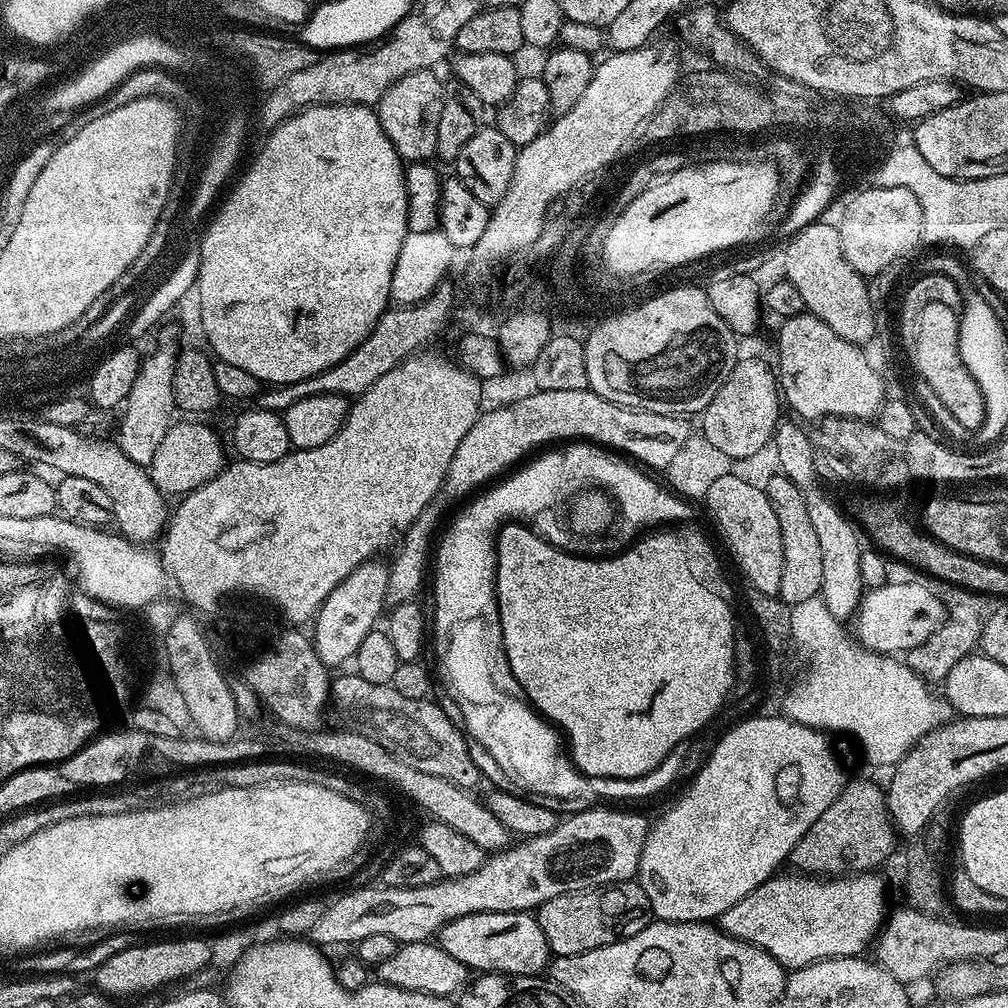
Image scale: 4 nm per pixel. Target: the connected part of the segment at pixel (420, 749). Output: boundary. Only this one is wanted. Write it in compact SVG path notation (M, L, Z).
M351 674L336 676L331 681L330 700L356 723L353 725L359 731L377 740L390 750L390 754L394 754L394 758L406 762L406 766L414 766L414 770L422 770L422 774L434 774L449 780L459 788L475 789L480 772L468 757L469 741L461 725L455 719L452 721L438 705L431 704L431 699L402 698L402 694L389 685L375 685L357 674Z

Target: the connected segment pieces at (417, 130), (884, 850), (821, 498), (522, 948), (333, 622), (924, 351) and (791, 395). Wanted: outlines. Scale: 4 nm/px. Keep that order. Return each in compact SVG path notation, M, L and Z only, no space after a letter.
M425 70L398 78L398 82L394 82L390 90L382 94L379 104L375 105L374 111L382 130L386 138L390 138L401 161L424 162L429 159L428 155L431 157L436 151L438 114L446 95L445 85L442 80L440 84L436 74L435 71Z
M849 779L842 794L826 809L826 814L802 834L790 857L795 871L800 874L823 874L840 878L845 874L868 874L884 864L896 848L898 833L888 815L886 792L868 780Z
M795 419L787 420L776 427L774 448L776 444L776 464L780 467L777 469L788 476L790 482L794 482L798 490L802 490L802 498L806 498L806 506L810 510L814 530L818 530L818 543L822 549L822 586L819 596L826 602L826 610L830 610L830 614L834 614L838 622L844 622L847 616L848 619L855 617L865 591L860 580L861 537L857 525L849 519L846 512L844 517L843 510L824 493L825 485L815 472L815 450L809 433L804 433Z
M531 911L479 912L454 918L454 922L440 928L438 943L446 954L480 974L501 972L503 976L540 976L543 968L545 971L550 964L546 934L542 934L542 926L538 926Z
M373 558L360 564L330 593L317 610L310 637L318 658L324 665L344 664L355 657L366 636L381 623L388 600L388 569L383 559Z
M930 302L924 308L921 321L921 344L914 350L920 356L920 372L928 375L925 382L929 393L961 424L964 428L978 430L986 414L986 402L982 398L982 390L978 382L974 382L974 374L966 370L966 362L962 362L960 353L960 317L957 309L945 303Z
M811 314L790 316L781 324L784 325L781 326L780 333L776 336L774 368L778 373L783 403L787 407L789 404L797 412L795 415L801 421L819 422L824 417L836 416L868 422L879 413L880 405L886 399L884 384L880 381L882 376L879 371L872 368L865 353L857 345L848 344L842 338L838 338L838 334L834 334L834 330L826 326L826 322L822 322Z

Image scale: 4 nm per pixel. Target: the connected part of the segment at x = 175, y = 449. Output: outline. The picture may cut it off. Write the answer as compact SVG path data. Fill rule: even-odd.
M176 422L158 445L154 467L151 469L150 475L159 492L163 492L169 497L180 498L193 492L198 486L210 482L210 478L214 478L223 470L225 463L224 448L220 445L214 429L207 428L204 424Z

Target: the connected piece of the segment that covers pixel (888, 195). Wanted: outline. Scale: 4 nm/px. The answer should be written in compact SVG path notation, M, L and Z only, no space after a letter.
M864 186L861 189L861 192L856 192L849 198L848 205L844 208L844 213L841 214L840 220L838 219L838 227L840 229L840 237L842 238L842 254L846 258L846 262L850 262L850 266L854 266L854 270L858 275L871 278L876 276L880 271L886 270L892 264L903 261L909 255L910 251L912 251L917 232L920 232L922 229L922 208L918 204L918 200L914 198L914 194L906 188L880 189Z

